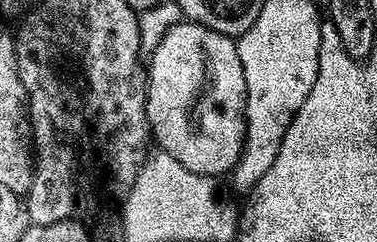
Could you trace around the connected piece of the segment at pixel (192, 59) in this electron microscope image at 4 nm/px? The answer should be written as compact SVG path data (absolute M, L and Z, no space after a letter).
M184 20L171 30L168 30L167 35L161 40L161 44L157 44L157 48L150 51L149 73L147 76L147 115L150 118L151 133L158 149L164 154L173 156L173 160L177 160L177 164L185 164L185 168L189 168L189 172L216 176L215 174L223 173L223 175L226 175L235 169L237 160L243 155L243 146L247 139L246 112L247 85L245 84L245 72L241 68L241 56L239 55L239 48L234 37L219 34L215 30L208 30L206 26L200 26L198 22Z

